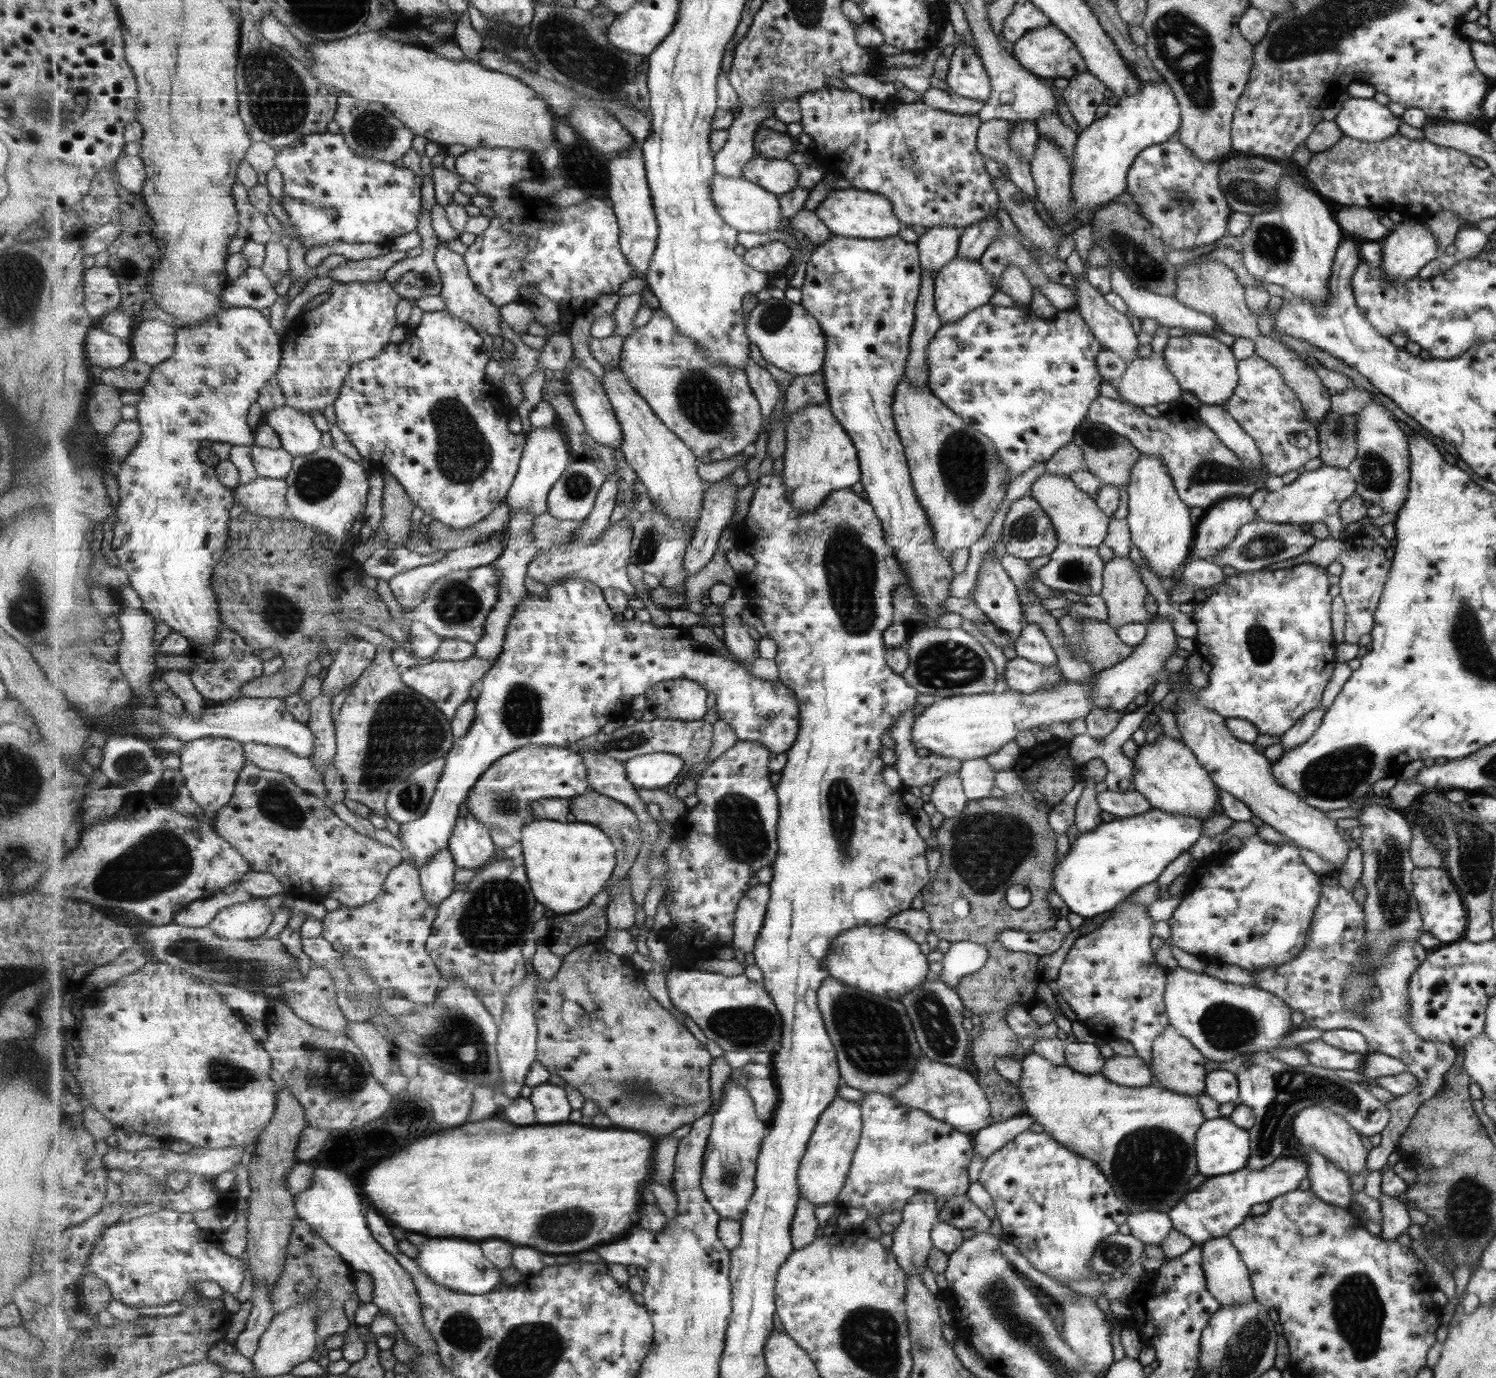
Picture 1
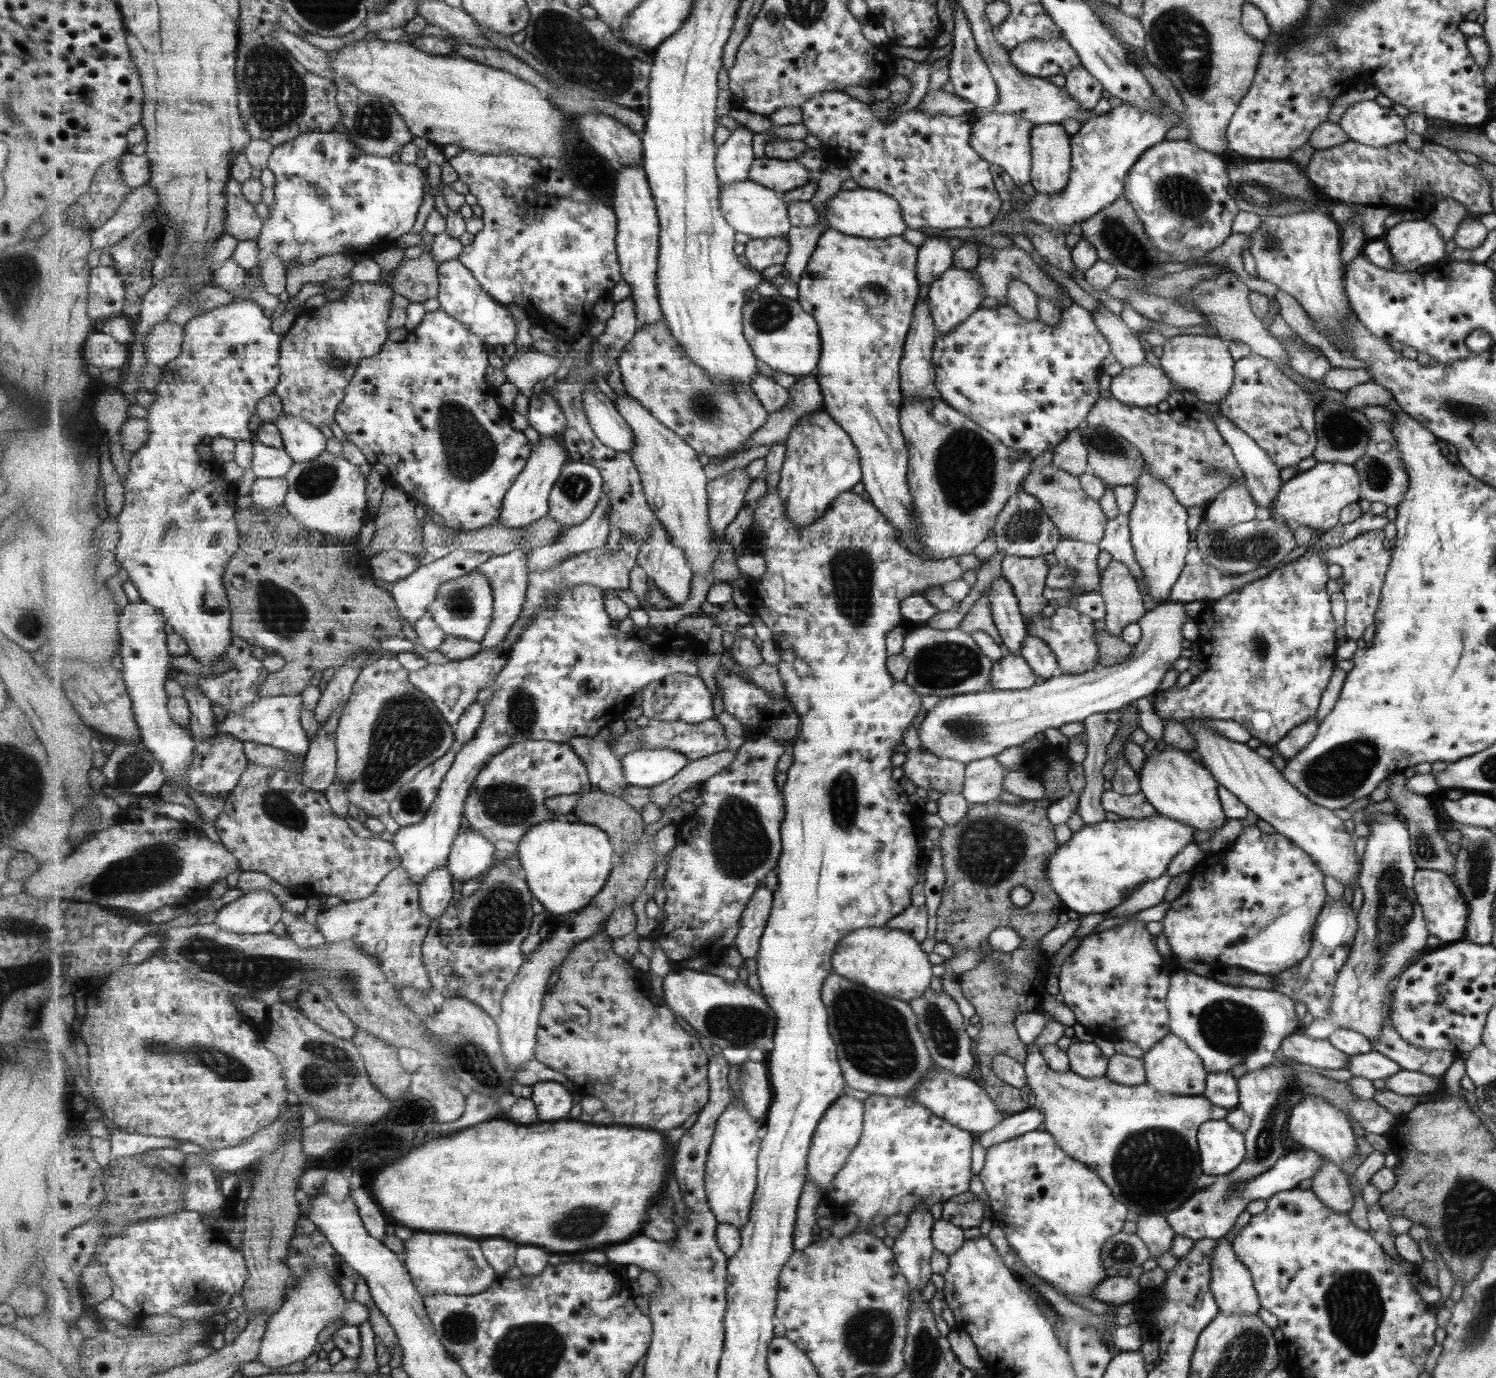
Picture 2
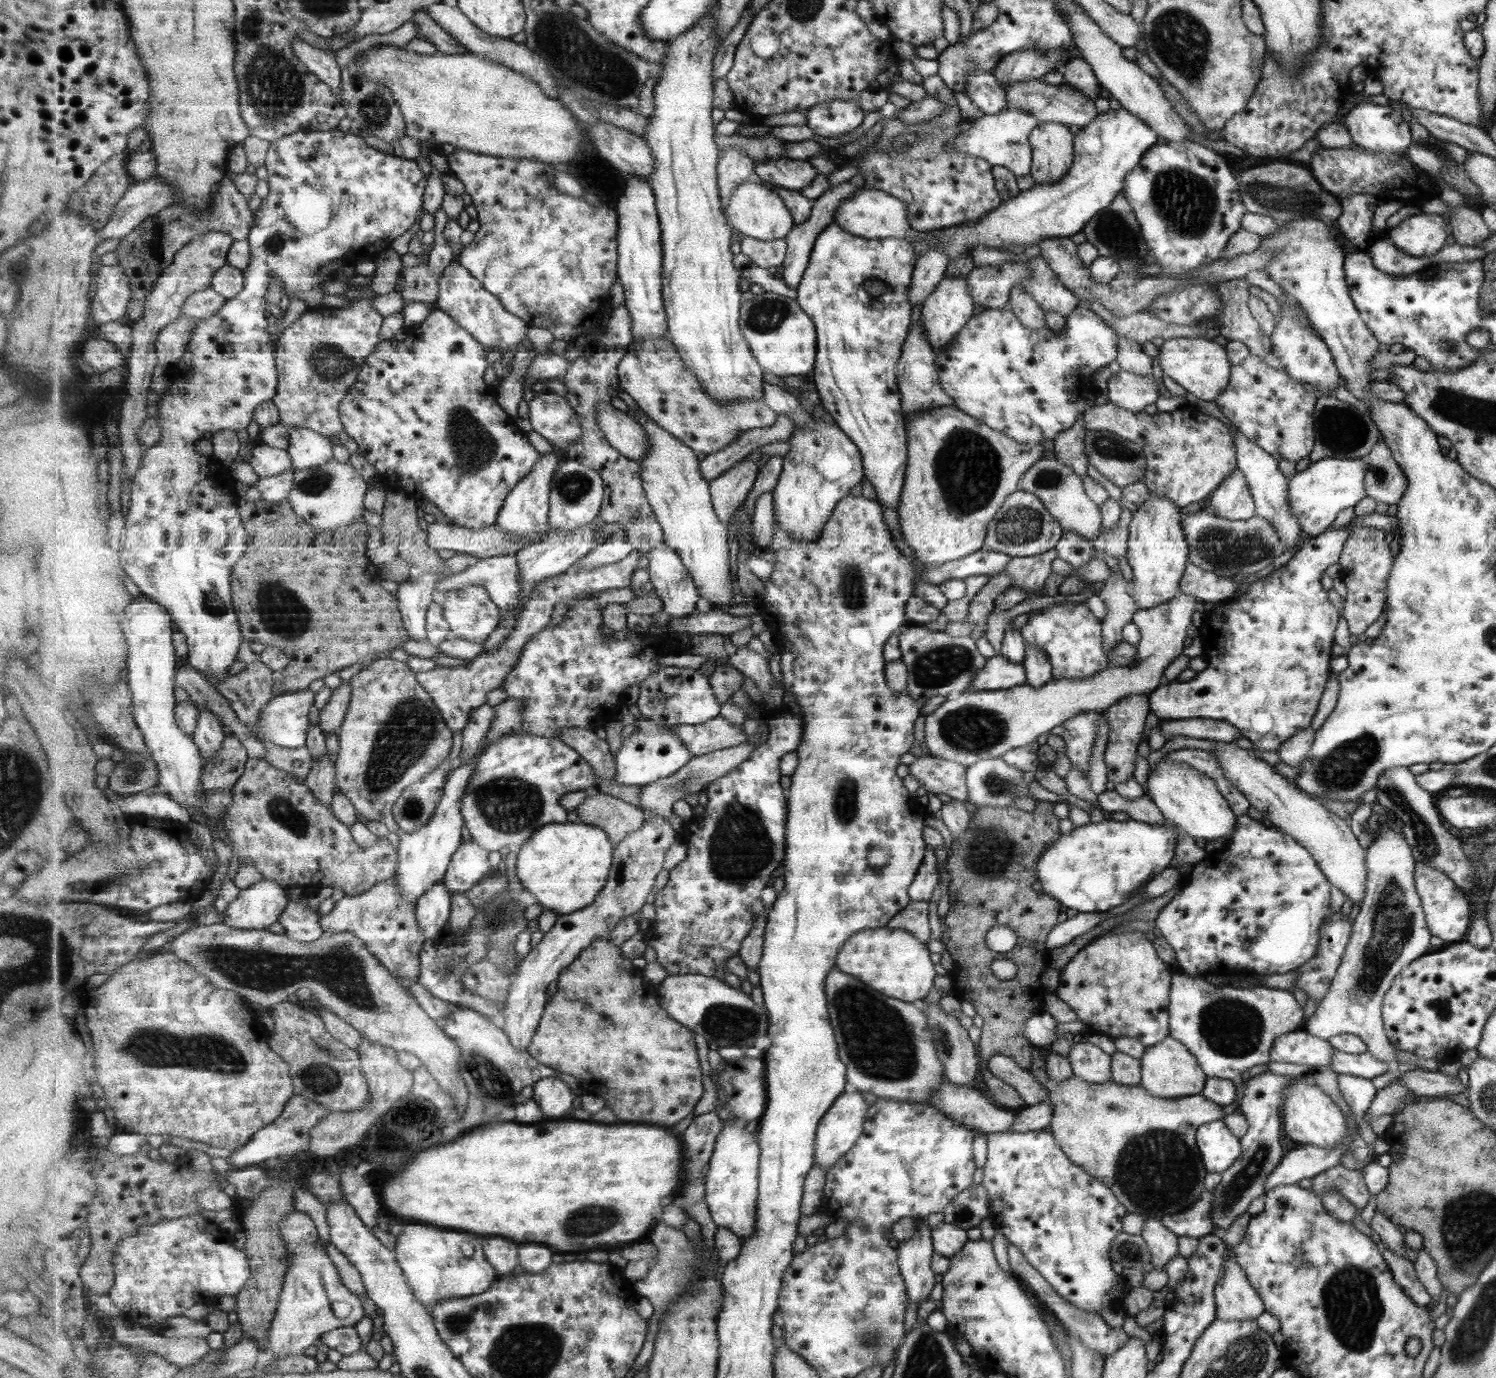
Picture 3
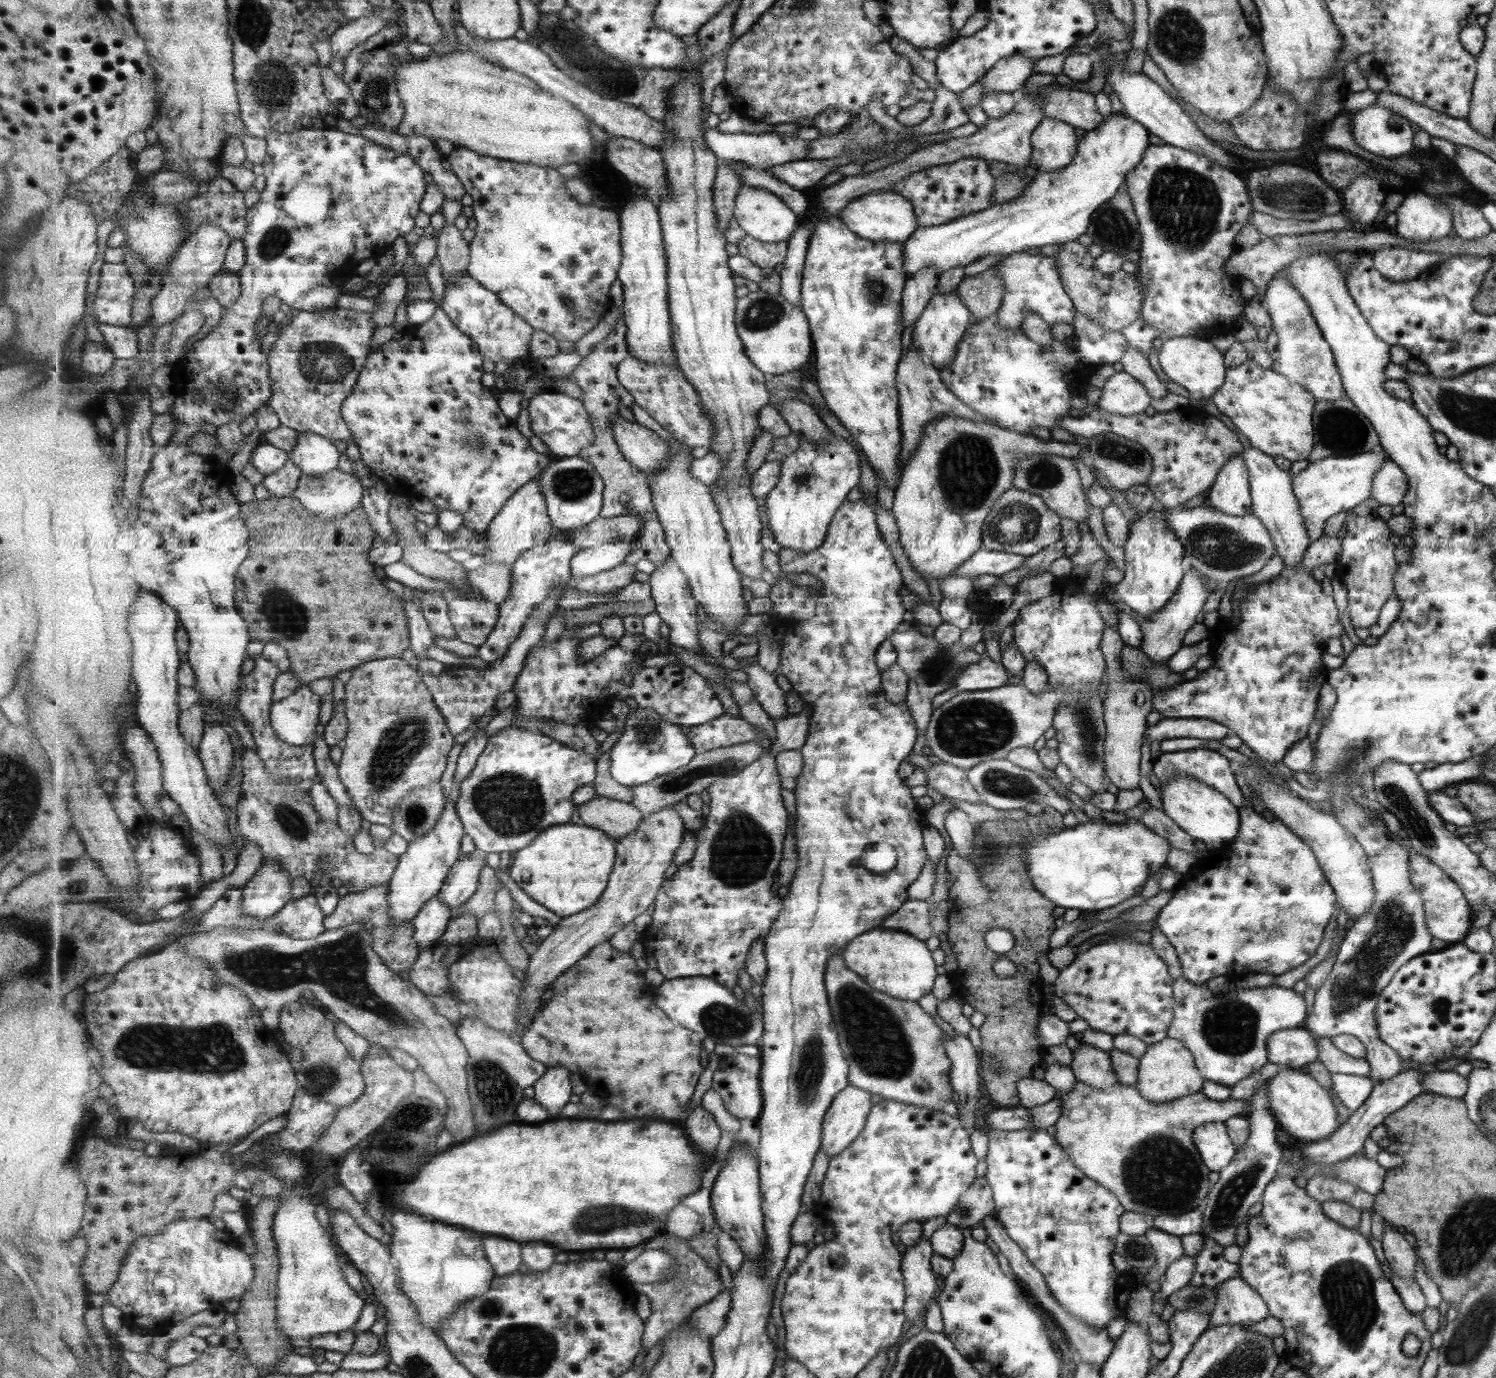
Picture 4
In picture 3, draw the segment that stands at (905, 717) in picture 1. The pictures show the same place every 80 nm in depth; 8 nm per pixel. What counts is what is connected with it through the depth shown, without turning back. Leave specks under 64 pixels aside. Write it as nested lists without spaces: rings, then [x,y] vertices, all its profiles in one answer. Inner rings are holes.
[[[916,752],[915,761],[908,765],[909,775],[926,792],[945,794],[955,801],[966,801],[965,766],[956,762]]]

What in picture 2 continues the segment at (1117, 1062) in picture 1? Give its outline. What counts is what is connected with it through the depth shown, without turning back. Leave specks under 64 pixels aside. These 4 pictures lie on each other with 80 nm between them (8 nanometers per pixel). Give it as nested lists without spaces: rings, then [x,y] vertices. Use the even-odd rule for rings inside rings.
[[[1111,1055],[1106,1066],[1106,1077],[1115,1084],[1138,1085],[1144,1082],[1144,1068],[1141,1058],[1125,1055]]]

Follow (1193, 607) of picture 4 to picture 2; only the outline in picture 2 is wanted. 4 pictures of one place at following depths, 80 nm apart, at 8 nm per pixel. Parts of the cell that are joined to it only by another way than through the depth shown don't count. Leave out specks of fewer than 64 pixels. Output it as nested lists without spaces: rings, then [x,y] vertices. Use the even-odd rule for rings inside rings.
[[[1167,600],[1151,610],[1146,610],[1136,622],[1141,629],[1140,642],[1133,646],[1133,654],[1129,660],[1119,665],[1097,666],[1091,671],[1077,675],[1057,674],[1025,690],[993,689],[942,698],[931,711],[926,713],[920,724],[920,730],[917,732],[919,747],[927,753],[936,754],[939,758],[956,760],[965,765],[973,760],[995,757],[1010,747],[1021,747],[1021,744],[1035,737],[1035,734],[1043,733],[1048,728],[1058,729],[1061,725],[1071,722],[1082,723],[1087,716],[1116,712],[1119,708],[1148,698],[1155,693],[1170,665],[1180,657],[1181,644],[1184,642],[1181,631],[1185,618],[1187,615],[1184,603],[1177,601]]]

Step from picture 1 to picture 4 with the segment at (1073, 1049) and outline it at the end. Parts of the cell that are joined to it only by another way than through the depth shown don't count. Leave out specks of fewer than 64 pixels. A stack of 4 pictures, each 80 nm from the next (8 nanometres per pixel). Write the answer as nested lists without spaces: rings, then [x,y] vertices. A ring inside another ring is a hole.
[[[1086,1043],[1073,1051],[1070,1069],[1078,1082],[1091,1088],[1111,1089],[1118,1084],[1108,1053]]]

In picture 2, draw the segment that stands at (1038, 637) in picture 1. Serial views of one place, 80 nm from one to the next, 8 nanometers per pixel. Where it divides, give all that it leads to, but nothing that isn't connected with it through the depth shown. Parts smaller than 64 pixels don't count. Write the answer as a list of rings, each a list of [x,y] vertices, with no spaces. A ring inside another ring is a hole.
[[[1025,634],[1019,656],[1023,657],[1027,665],[1030,665],[1039,681],[1045,681],[1057,675],[1059,665],[1055,661],[1054,652],[1051,652],[1040,638]]]

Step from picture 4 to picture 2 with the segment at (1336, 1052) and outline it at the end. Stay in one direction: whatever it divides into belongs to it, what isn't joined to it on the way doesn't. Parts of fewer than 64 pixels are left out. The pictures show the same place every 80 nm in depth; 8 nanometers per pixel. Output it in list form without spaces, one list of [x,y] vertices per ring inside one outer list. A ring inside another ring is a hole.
[[[1373,1050],[1358,1055],[1348,1055],[1344,1068],[1351,1076],[1360,1076],[1370,1081],[1389,1078],[1401,1069],[1398,1064]]]

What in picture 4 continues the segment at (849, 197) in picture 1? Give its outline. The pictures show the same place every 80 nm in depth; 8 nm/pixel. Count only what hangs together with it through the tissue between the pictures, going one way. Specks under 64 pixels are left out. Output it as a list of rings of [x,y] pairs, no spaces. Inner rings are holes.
[[[869,193],[855,198],[840,214],[841,220],[858,237],[877,243],[906,243],[906,240],[918,229],[914,206],[898,193]]]

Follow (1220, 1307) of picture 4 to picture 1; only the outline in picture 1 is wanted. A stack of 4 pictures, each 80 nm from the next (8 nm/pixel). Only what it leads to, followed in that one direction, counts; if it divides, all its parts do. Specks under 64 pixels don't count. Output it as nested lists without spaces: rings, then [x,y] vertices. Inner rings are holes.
[[[1226,1236],[1207,1239],[1199,1246],[1202,1248],[1203,1272],[1205,1272],[1206,1285],[1210,1295],[1215,1297],[1219,1305],[1234,1306],[1234,1304],[1243,1304],[1254,1300],[1249,1270],[1243,1264],[1238,1249],[1231,1244],[1231,1241]]]

